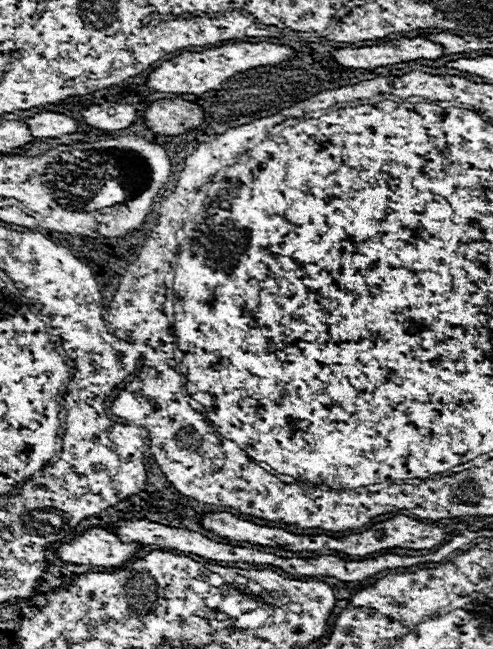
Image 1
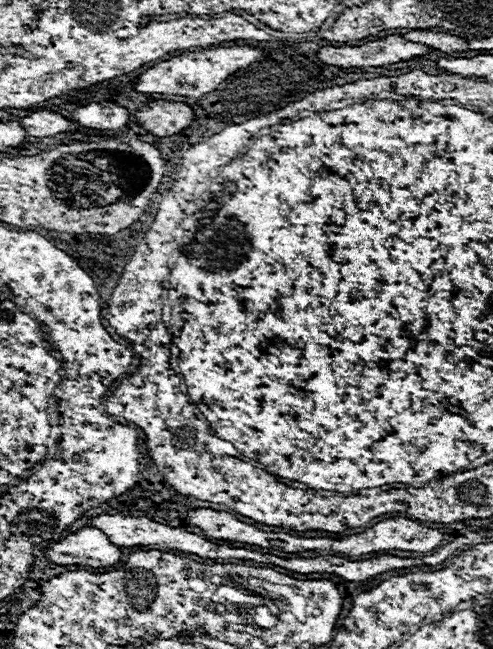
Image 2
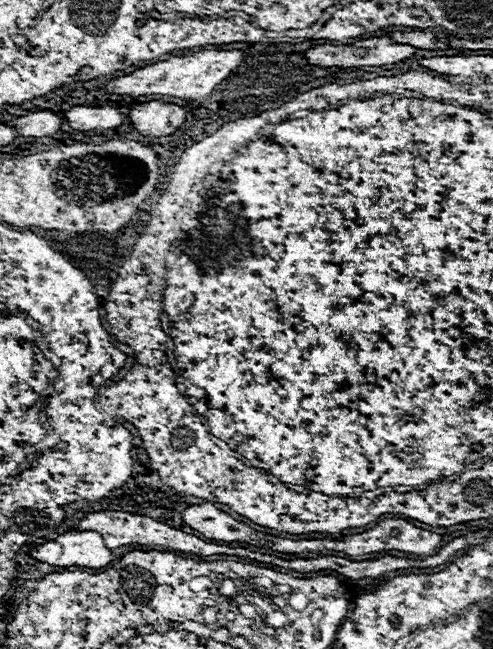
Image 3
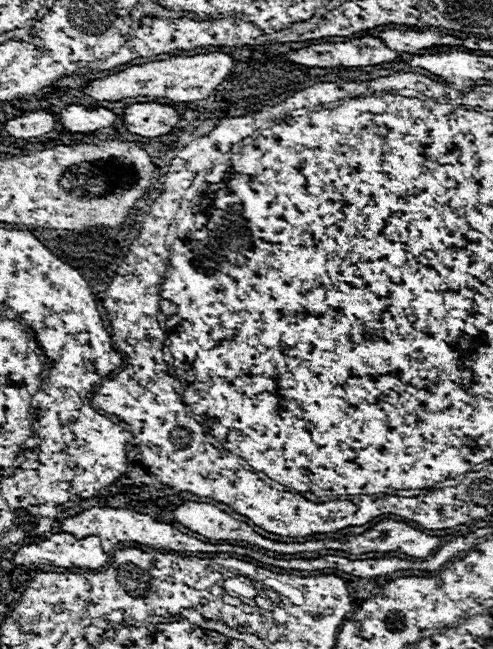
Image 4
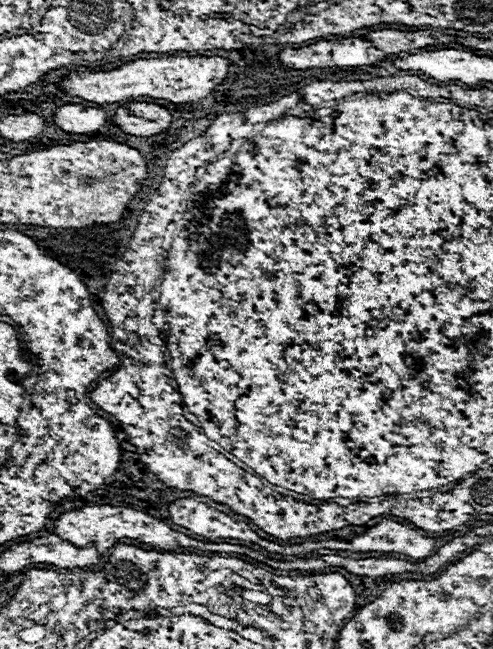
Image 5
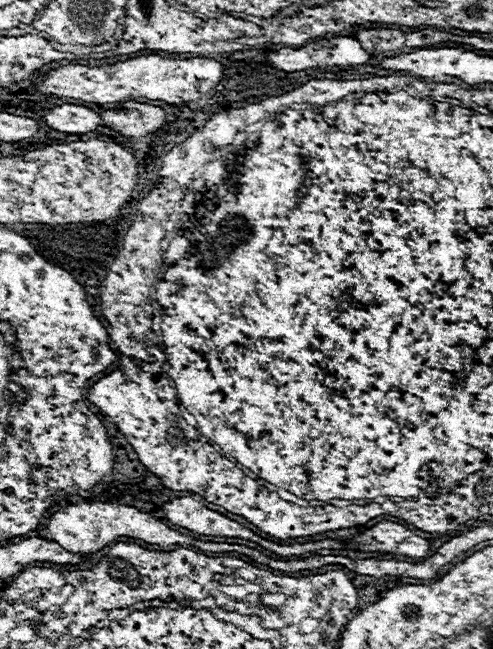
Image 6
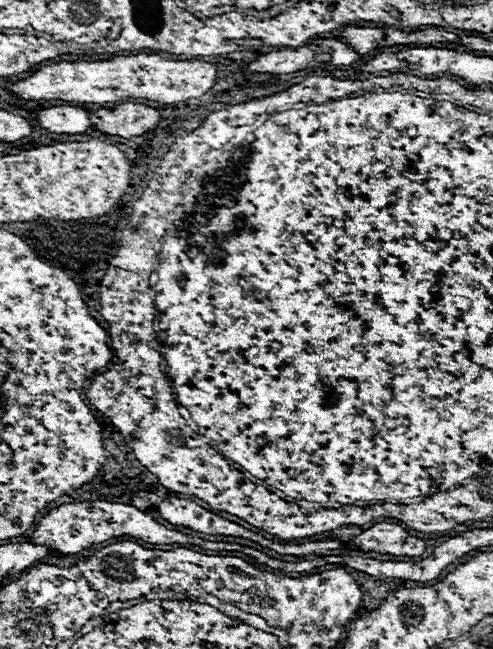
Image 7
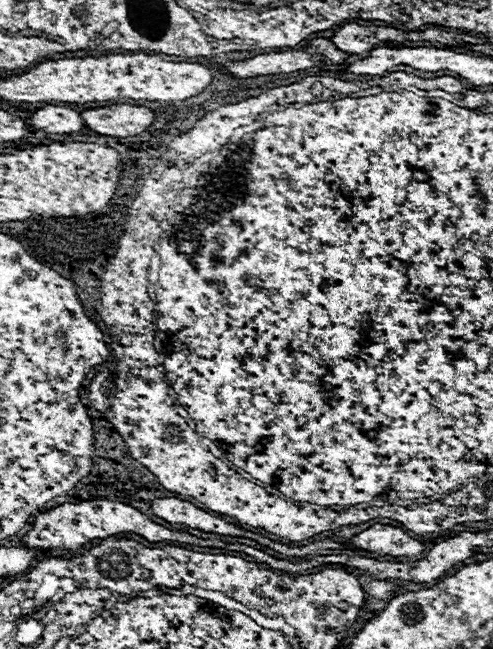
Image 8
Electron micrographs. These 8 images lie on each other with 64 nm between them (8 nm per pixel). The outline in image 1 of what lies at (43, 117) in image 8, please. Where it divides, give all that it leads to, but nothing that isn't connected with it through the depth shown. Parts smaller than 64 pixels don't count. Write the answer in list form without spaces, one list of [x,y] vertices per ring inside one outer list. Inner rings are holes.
[[[108,102],[108,104],[88,106],[86,110],[80,112],[80,116],[82,116],[82,122],[92,128],[118,132],[118,130],[124,130],[136,122],[138,110],[134,110],[130,104]]]

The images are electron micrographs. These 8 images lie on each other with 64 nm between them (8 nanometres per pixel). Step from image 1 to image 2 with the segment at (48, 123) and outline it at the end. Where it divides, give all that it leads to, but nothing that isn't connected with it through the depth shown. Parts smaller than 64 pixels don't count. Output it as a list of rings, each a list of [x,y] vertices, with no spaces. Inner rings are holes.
[[[48,110],[34,112],[26,118],[20,118],[18,122],[26,130],[26,134],[34,136],[34,138],[56,136],[60,132],[68,132],[68,126],[70,126],[68,118],[64,118],[62,114],[56,114],[56,112],[48,112]]]

